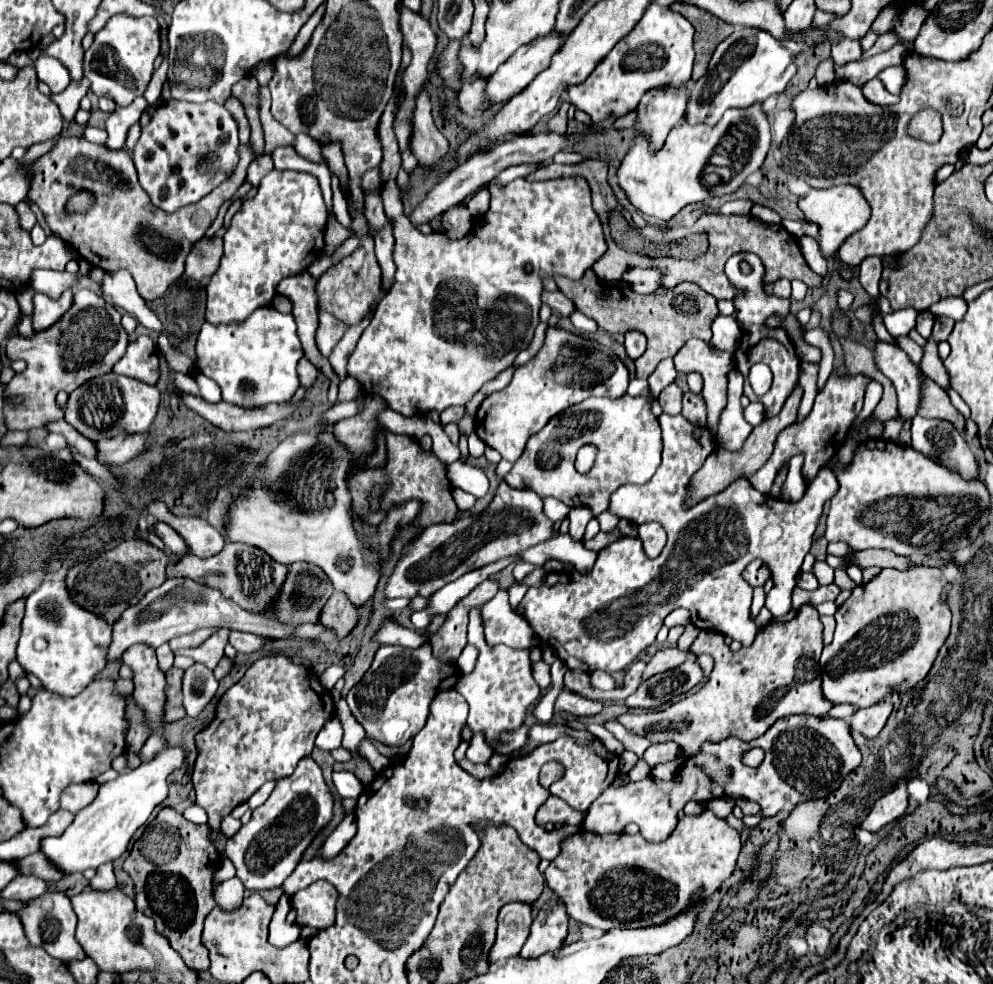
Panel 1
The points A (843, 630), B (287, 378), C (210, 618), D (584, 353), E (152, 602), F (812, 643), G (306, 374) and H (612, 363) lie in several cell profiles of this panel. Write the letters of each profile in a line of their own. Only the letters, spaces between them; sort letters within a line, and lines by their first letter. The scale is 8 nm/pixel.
A
B
C E
D H
F
G

